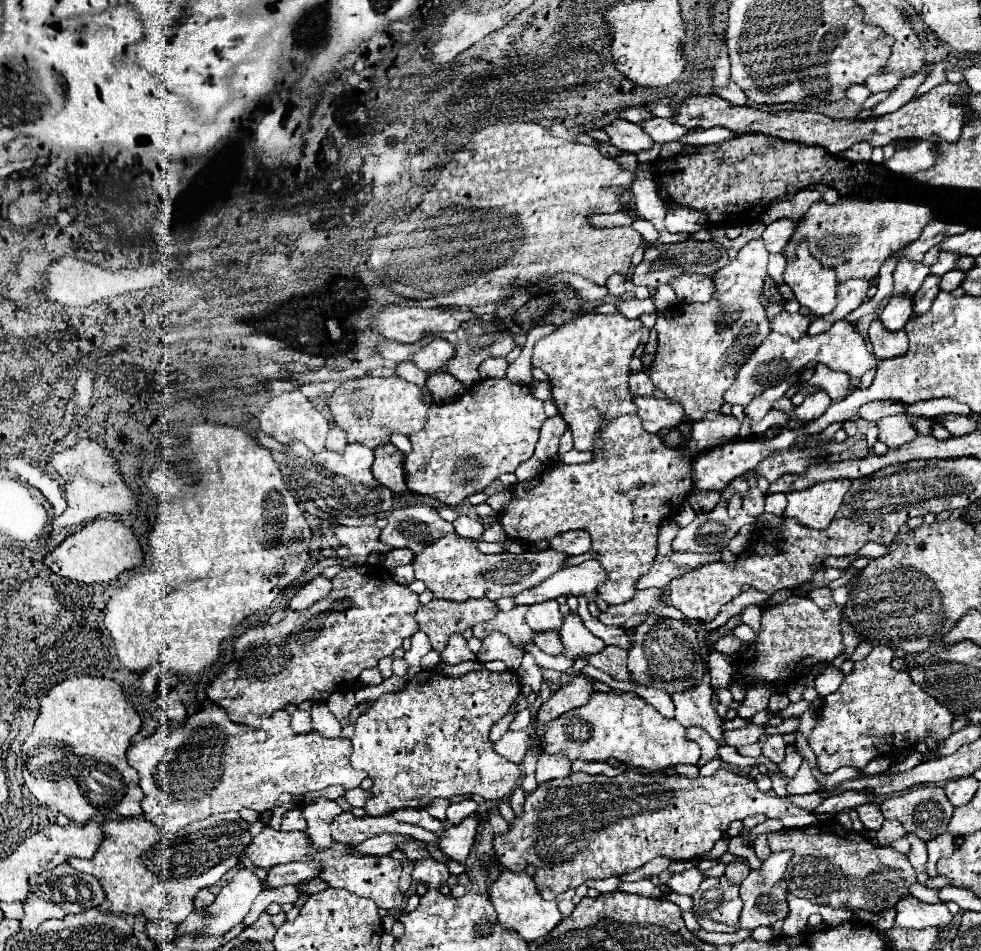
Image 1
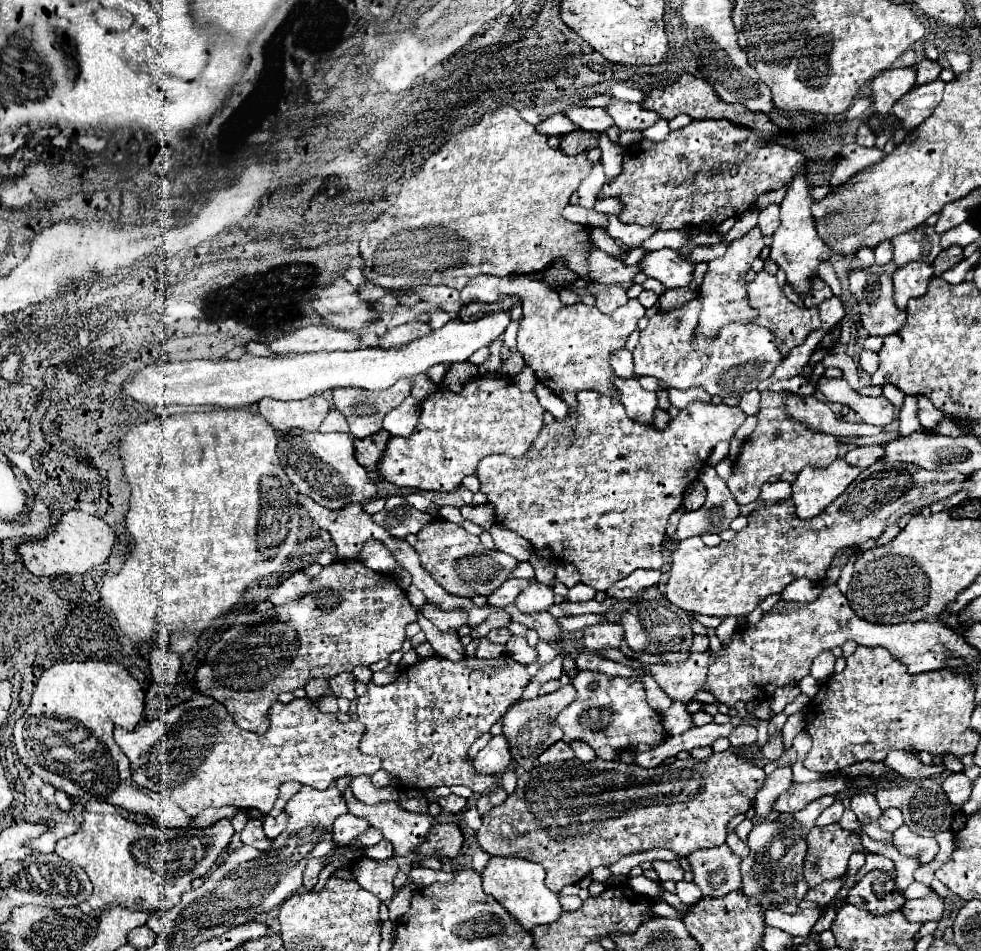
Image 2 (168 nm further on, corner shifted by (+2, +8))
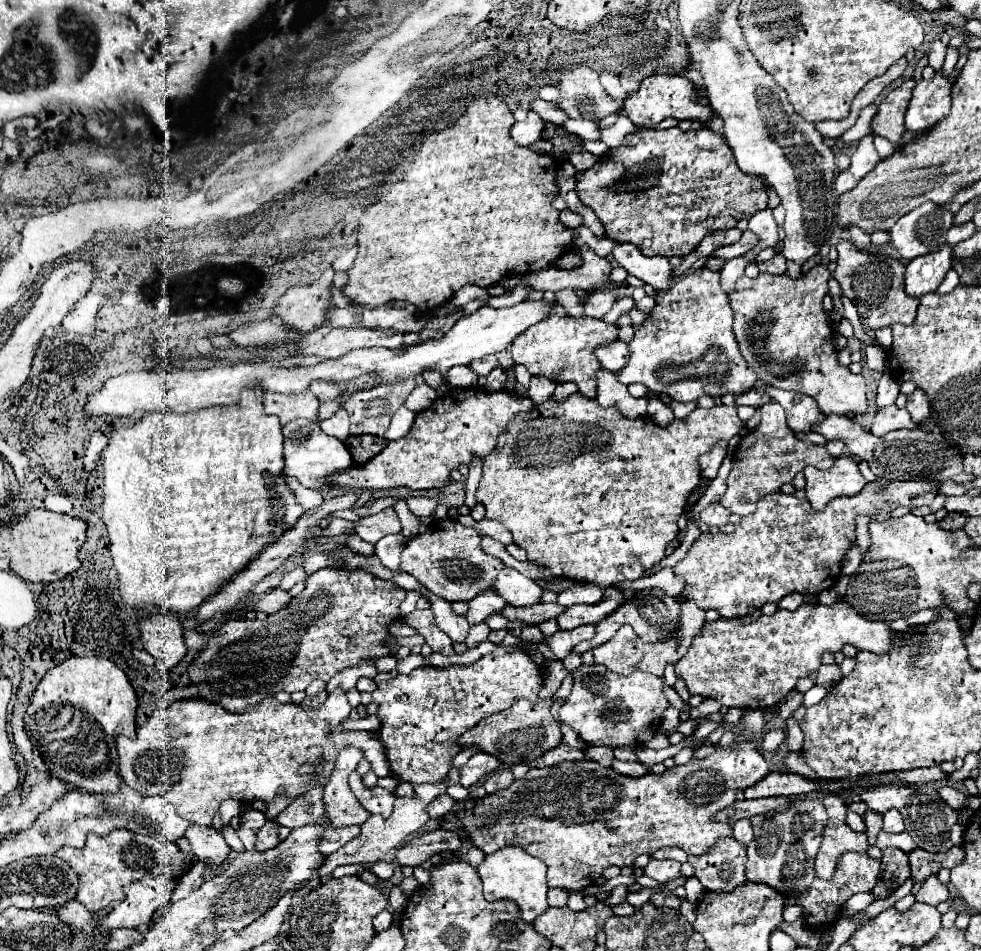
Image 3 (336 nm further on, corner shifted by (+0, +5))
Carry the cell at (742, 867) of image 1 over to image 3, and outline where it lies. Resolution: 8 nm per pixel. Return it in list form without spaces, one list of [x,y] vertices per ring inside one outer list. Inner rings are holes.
[[[738,820],[734,826],[732,826],[732,834],[738,838],[738,842],[742,844],[748,844],[752,842],[752,824],[750,820]]]

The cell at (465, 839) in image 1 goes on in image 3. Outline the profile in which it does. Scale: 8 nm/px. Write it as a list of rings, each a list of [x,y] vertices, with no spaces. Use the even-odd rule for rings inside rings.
[[[434,830],[422,834],[420,838],[410,838],[404,846],[400,846],[396,852],[396,862],[400,866],[420,866],[432,854],[458,848],[460,848],[460,838],[456,834],[448,830]]]

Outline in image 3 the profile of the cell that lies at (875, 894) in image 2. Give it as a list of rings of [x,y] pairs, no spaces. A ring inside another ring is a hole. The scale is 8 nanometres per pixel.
[[[886,848],[882,852],[882,870],[880,882],[872,890],[876,898],[888,898],[898,886],[902,886],[910,878],[910,864],[906,852],[898,848]]]

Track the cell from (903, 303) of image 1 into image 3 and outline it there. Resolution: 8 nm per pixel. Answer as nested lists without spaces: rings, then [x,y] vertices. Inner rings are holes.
[[[944,244],[934,252],[914,258],[906,266],[906,292],[910,296],[924,296],[934,292],[952,268],[952,246]]]

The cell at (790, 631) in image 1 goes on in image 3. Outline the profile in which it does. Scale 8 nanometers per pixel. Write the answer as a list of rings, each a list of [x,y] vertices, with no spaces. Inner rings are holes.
[[[836,602],[832,606],[802,604],[794,612],[778,608],[772,616],[760,616],[758,620],[748,624],[744,624],[740,618],[718,618],[716,622],[704,622],[700,634],[696,634],[690,650],[676,664],[674,670],[676,678],[684,680],[690,694],[714,698],[728,708],[764,710],[782,702],[800,678],[806,678],[810,672],[816,672],[820,668],[820,656],[824,652],[840,652],[844,644],[852,644],[858,650],[882,654],[892,648],[894,634],[896,632],[888,630],[886,624],[862,618],[846,602]]]

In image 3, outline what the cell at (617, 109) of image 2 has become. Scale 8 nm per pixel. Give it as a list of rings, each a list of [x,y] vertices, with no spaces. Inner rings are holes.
[[[570,66],[554,76],[560,90],[560,108],[570,118],[582,118],[584,114],[596,114],[604,118],[608,114],[622,112],[622,100],[614,100],[600,86],[599,74],[590,66]],[[582,96],[582,106],[578,108]]]

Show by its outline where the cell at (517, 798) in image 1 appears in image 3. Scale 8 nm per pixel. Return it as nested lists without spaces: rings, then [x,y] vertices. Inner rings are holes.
[[[521,699],[513,704],[512,708],[480,720],[472,730],[468,730],[460,736],[458,746],[460,748],[476,746],[476,748],[480,748],[480,752],[492,754],[502,764],[510,764],[510,766],[530,764],[530,762],[538,760],[544,754],[544,750],[550,750],[552,746],[556,746],[556,742],[562,742],[560,724],[550,712],[552,704],[552,699],[536,703]],[[532,724],[540,724],[540,726],[532,726]],[[548,726],[553,727],[554,731],[546,732]]]

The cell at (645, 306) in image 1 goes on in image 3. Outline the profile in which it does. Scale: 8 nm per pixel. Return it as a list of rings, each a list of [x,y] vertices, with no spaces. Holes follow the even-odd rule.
[[[594,290],[584,304],[584,314],[590,318],[602,318],[612,308],[614,302],[616,302],[616,294],[612,290],[606,292]]]

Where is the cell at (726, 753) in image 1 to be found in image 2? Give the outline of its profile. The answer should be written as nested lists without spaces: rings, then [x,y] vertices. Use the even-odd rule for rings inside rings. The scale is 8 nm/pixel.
[[[580,671],[572,679],[578,695],[576,699],[558,715],[558,725],[564,731],[562,741],[584,741],[594,751],[602,747],[612,747],[616,751],[636,749],[640,743],[662,745],[668,733],[662,725],[658,711],[646,703],[646,693],[642,683],[624,677],[610,677],[594,671]]]

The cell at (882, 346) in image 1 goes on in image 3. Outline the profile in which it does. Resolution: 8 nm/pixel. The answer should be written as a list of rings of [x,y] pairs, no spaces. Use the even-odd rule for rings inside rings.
[[[842,240],[836,246],[836,250],[838,250],[838,266],[836,266],[834,278],[840,282],[840,288],[846,294],[846,298],[850,298],[854,302],[854,306],[858,308],[862,324],[866,328],[878,330],[878,328],[884,328],[884,326],[892,326],[896,322],[900,322],[900,324],[912,324],[914,322],[916,308],[920,306],[920,298],[912,298],[904,290],[904,272],[906,272],[906,264],[904,262],[892,258],[890,254],[886,254],[878,246],[870,246],[866,250],[858,250],[852,242],[846,242],[846,240]]]

